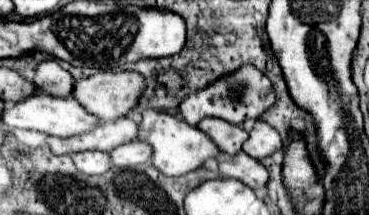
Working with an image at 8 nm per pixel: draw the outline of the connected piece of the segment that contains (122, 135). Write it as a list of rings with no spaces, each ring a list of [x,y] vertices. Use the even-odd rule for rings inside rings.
[[[121,117],[117,121],[105,121],[95,131],[75,135],[75,137],[49,137],[49,147],[55,155],[67,155],[67,153],[79,153],[87,149],[99,149],[99,151],[113,151],[115,147],[123,143],[131,143],[137,139],[139,127],[127,119]]]

